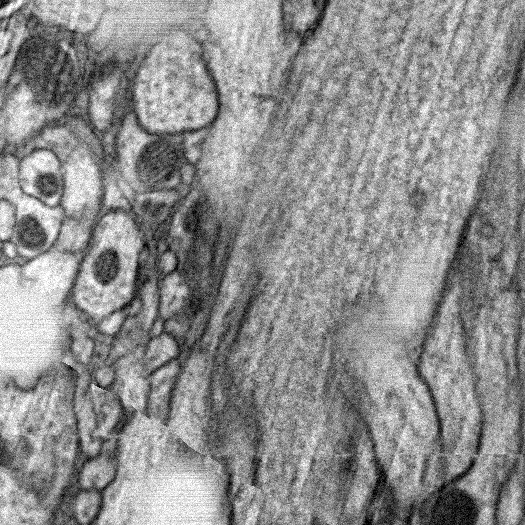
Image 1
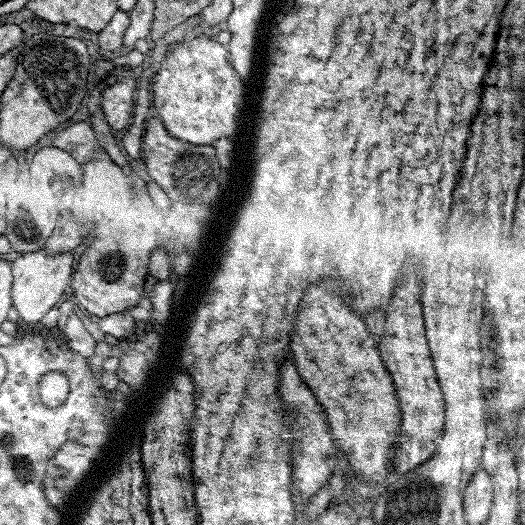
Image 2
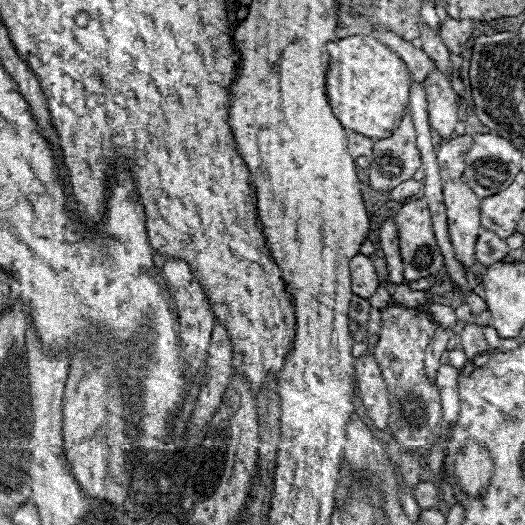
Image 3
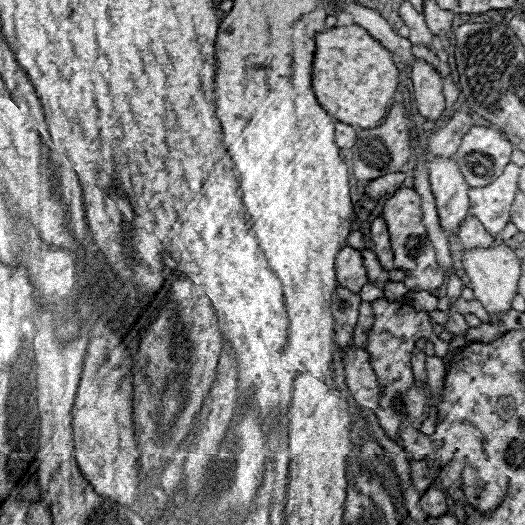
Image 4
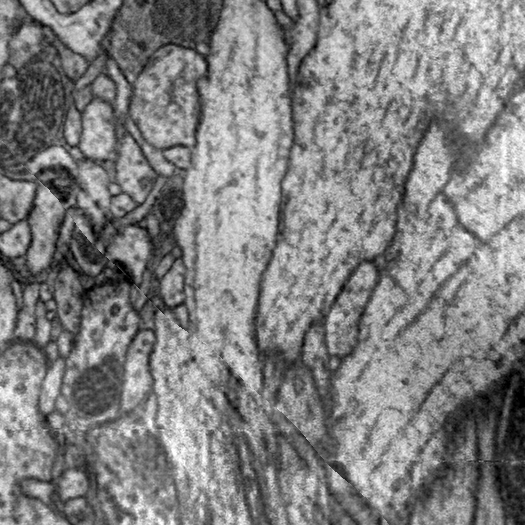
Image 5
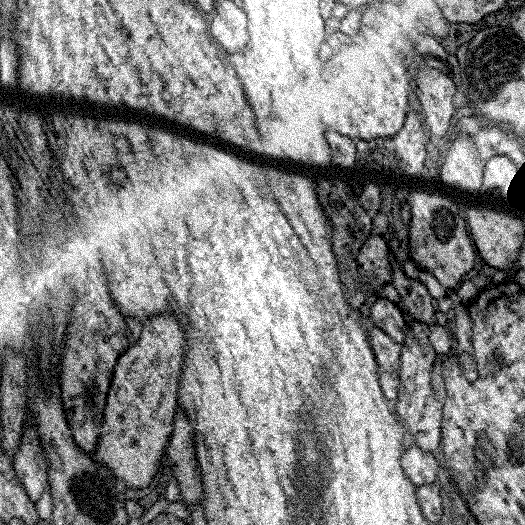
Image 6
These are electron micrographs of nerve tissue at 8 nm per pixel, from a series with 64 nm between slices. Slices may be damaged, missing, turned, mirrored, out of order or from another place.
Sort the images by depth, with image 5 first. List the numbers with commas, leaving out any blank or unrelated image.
5, 3, 4, 2, 1, 6

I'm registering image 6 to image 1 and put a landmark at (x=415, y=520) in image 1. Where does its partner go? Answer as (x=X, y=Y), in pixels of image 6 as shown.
(x=131, y=496)

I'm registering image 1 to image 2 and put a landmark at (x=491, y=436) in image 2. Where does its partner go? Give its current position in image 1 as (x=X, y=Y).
(x=524, y=450)

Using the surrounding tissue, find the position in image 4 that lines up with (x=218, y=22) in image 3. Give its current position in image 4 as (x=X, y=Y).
(x=207, y=13)

